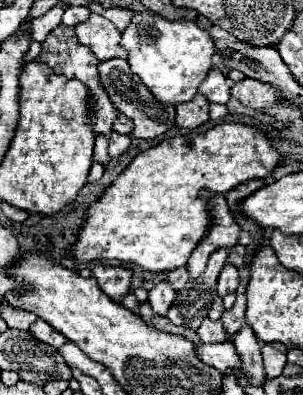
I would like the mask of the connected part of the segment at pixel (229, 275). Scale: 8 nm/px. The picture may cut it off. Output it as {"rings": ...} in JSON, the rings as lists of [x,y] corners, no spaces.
{"rings":[[[224,265],[224,269],[220,271],[220,277],[218,277],[218,295],[224,297],[228,293],[236,293],[240,285],[240,277],[238,277],[238,269],[234,265]]]}

